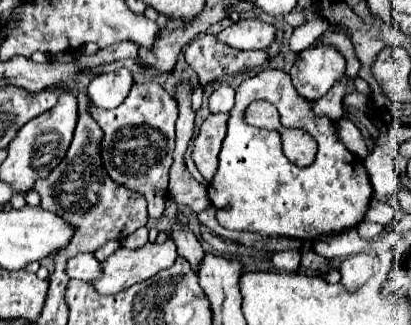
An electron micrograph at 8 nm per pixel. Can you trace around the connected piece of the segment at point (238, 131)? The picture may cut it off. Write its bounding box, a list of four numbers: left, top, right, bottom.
[208,69,372,241]

